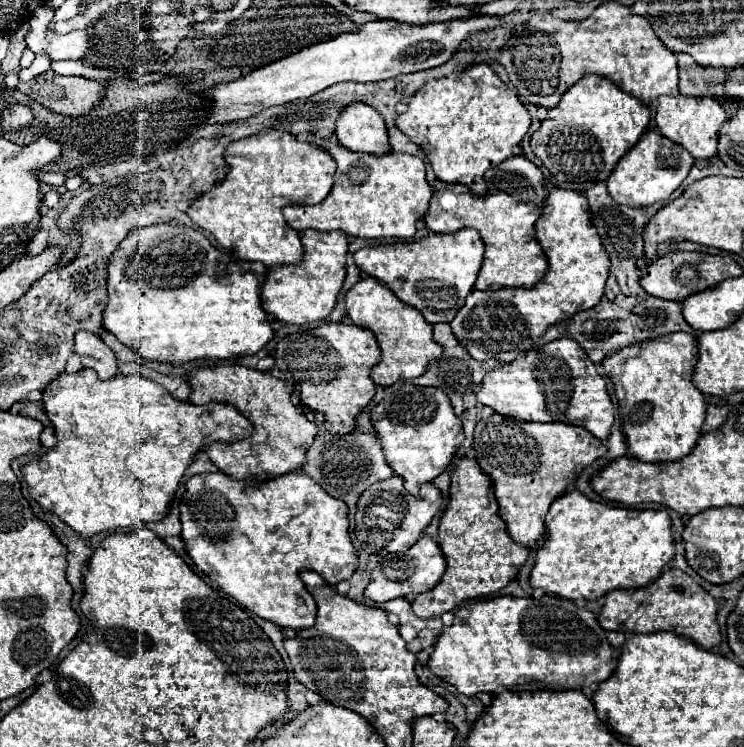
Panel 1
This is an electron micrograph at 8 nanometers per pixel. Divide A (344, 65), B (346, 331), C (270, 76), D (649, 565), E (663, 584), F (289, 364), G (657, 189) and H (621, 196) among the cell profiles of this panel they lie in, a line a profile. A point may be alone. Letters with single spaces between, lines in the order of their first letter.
A C
B F
D
E
G H

